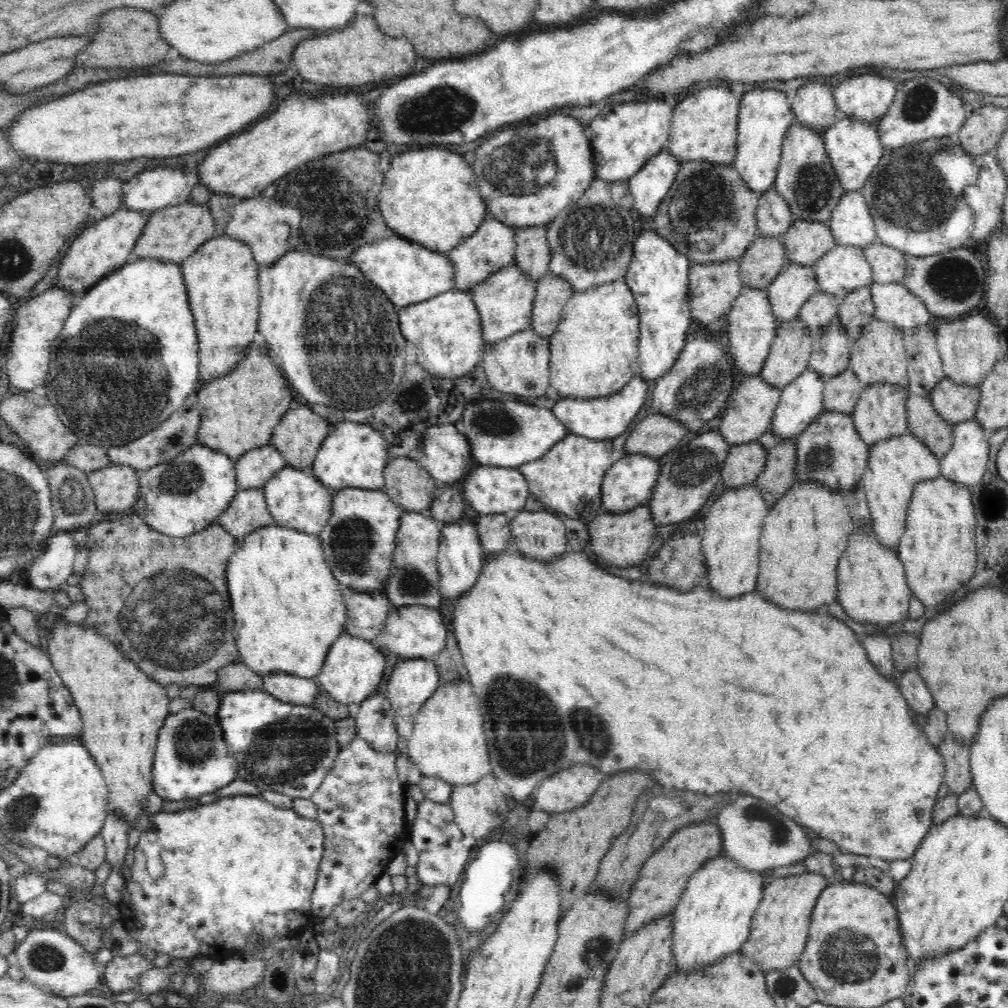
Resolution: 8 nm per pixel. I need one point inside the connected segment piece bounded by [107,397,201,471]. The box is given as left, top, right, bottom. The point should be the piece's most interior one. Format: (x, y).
(175, 435)

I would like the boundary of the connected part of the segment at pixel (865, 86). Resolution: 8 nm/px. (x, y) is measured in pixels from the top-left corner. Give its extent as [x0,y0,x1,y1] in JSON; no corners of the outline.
[833,74,899,126]

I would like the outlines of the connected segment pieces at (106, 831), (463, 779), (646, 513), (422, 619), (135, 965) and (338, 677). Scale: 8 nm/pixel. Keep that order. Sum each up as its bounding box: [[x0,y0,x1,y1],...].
[[99,814,130,872],[406,679,492,785],[586,505,657,567],[381,606,448,660],[101,953,155,995],[316,633,386,704]]

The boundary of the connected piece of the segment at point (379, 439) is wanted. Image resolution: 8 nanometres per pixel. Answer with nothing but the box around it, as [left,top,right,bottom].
[309,421,388,492]

